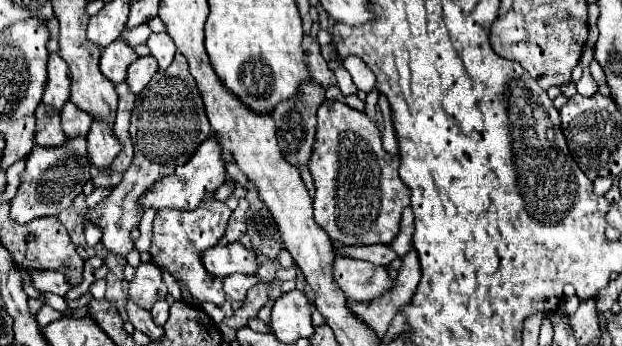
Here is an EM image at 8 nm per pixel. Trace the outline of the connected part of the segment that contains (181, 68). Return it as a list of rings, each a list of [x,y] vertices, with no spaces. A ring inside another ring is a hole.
[[[181,53],[175,55],[171,67],[165,73],[157,73],[147,85],[147,89],[137,95],[131,113],[129,133],[135,147],[135,157],[129,169],[125,171],[121,183],[113,189],[113,193],[95,209],[89,209],[85,215],[85,221],[91,221],[103,229],[103,245],[117,255],[127,255],[135,249],[131,229],[137,227],[141,219],[141,211],[137,207],[139,197],[147,189],[151,189],[161,177],[171,175],[177,165],[189,161],[195,149],[211,133],[201,95],[197,91],[195,79],[189,73],[187,59]]]

